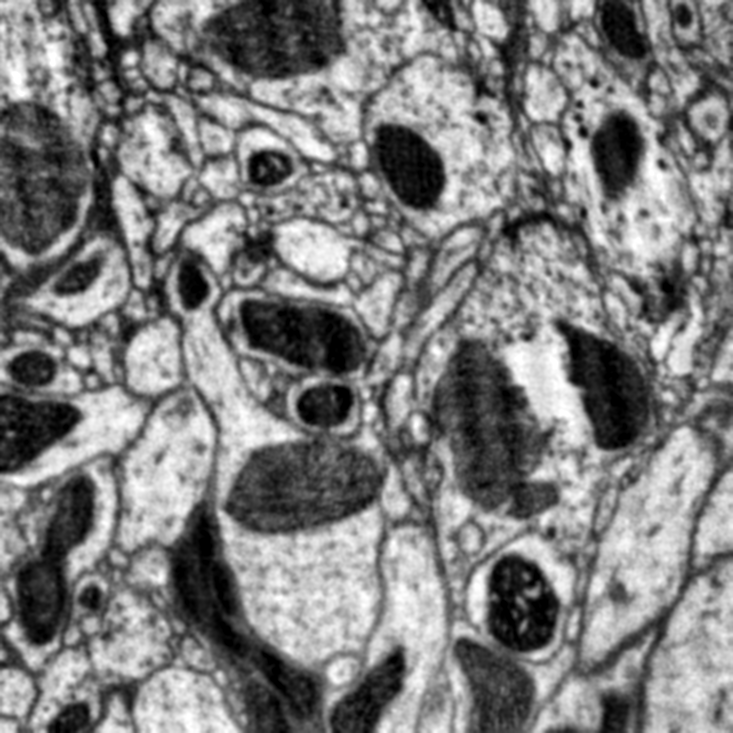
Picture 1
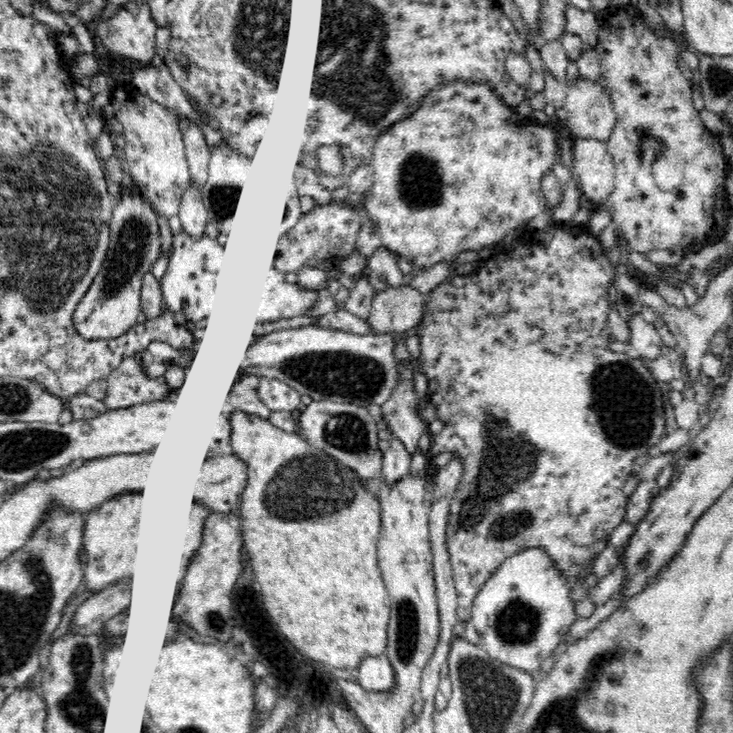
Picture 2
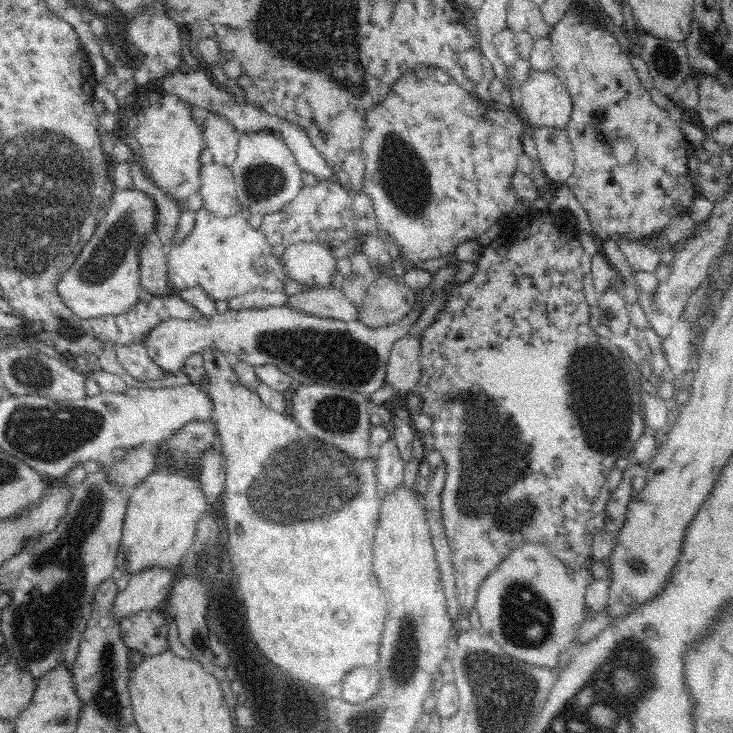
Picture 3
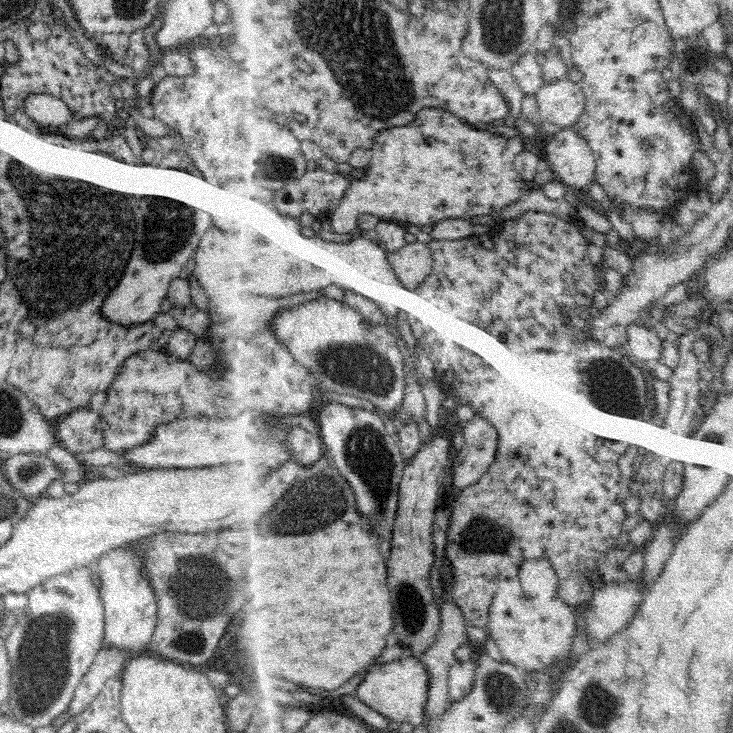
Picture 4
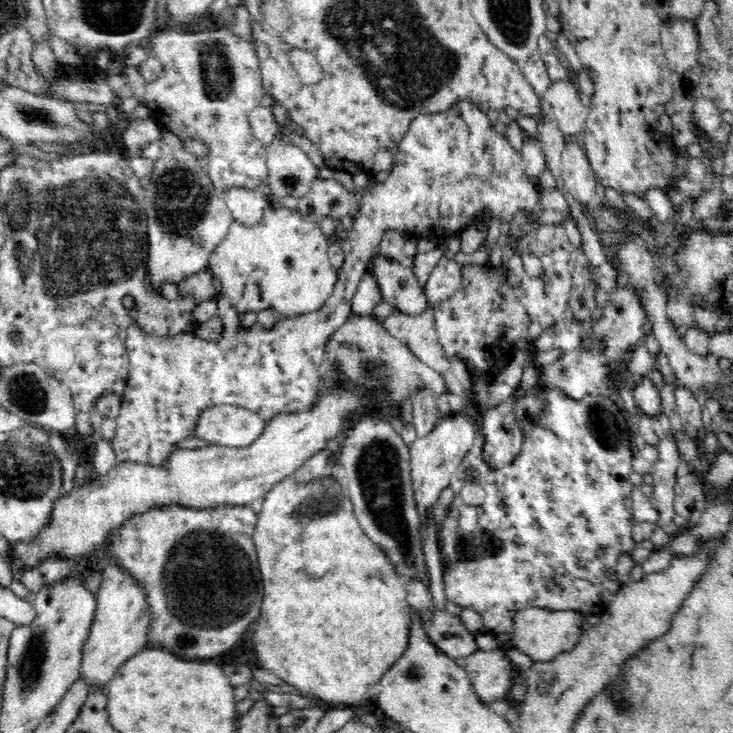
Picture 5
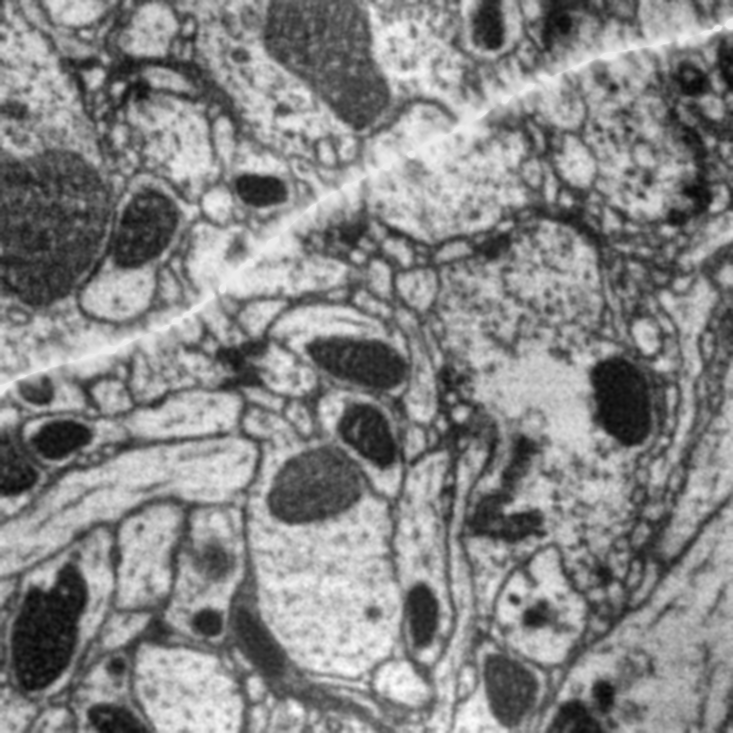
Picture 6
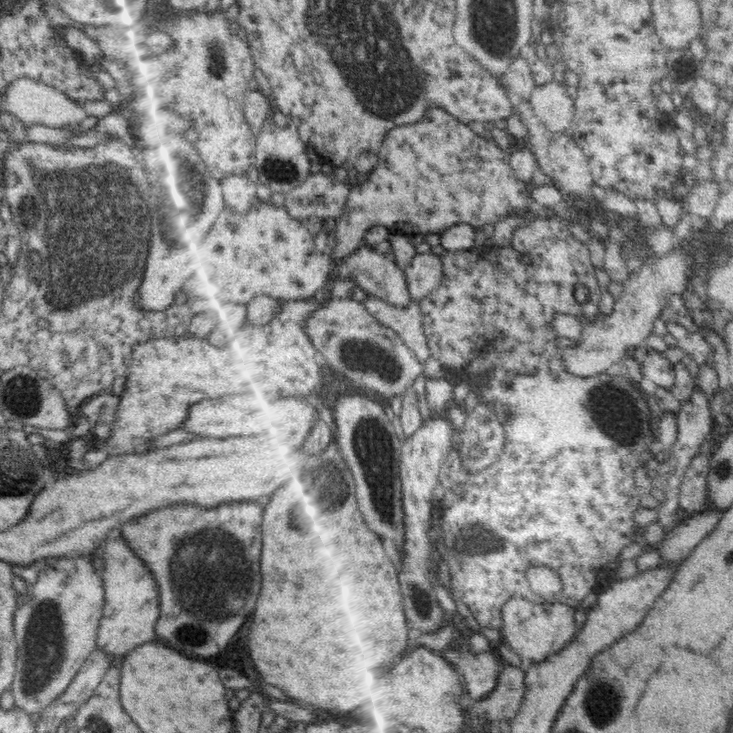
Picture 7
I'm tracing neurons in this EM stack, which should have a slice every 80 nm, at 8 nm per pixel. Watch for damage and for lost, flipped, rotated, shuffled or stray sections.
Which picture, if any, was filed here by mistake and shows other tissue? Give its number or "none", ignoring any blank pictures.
none

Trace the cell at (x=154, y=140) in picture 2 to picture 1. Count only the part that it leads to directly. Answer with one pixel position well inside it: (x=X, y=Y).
(x=145, y=154)

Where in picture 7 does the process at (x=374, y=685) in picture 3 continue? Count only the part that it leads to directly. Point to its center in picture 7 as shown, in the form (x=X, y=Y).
(x=421, y=687)

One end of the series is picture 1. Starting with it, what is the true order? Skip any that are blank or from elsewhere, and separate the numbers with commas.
1, 3, 2, 6, 4, 7, 5

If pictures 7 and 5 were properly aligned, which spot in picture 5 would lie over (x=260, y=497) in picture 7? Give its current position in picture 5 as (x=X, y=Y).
(x=242, y=504)

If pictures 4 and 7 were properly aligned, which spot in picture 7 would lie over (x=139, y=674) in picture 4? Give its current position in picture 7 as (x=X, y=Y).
(x=139, y=660)

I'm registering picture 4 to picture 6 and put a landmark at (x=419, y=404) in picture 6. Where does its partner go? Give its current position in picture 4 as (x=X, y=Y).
(x=406, y=412)

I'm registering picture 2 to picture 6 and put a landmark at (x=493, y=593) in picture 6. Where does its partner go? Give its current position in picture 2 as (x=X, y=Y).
(x=477, y=602)

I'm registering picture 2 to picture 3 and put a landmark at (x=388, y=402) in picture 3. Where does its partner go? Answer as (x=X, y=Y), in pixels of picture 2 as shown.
(x=387, y=412)

